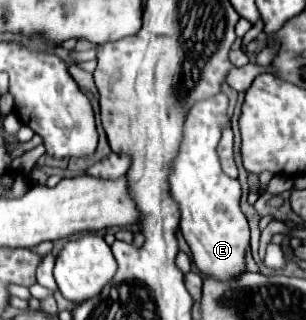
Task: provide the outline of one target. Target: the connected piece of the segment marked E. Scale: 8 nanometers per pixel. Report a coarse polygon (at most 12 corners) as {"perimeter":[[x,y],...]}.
{"perimeter":[[225,94],[187,114],[169,176],[203,276],[245,274],[239,180],[217,156]]}

